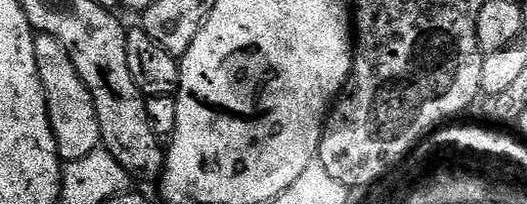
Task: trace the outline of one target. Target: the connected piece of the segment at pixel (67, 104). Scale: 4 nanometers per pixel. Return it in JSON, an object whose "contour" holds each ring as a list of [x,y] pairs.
{"contour":[[[36,34],[34,60],[38,60],[38,76],[46,92],[48,119],[54,132],[56,150],[65,163],[82,160],[82,156],[94,152],[101,145],[94,100],[82,76],[78,76],[78,68],[74,68],[66,48],[62,48],[62,44],[54,40],[54,36]]]}

